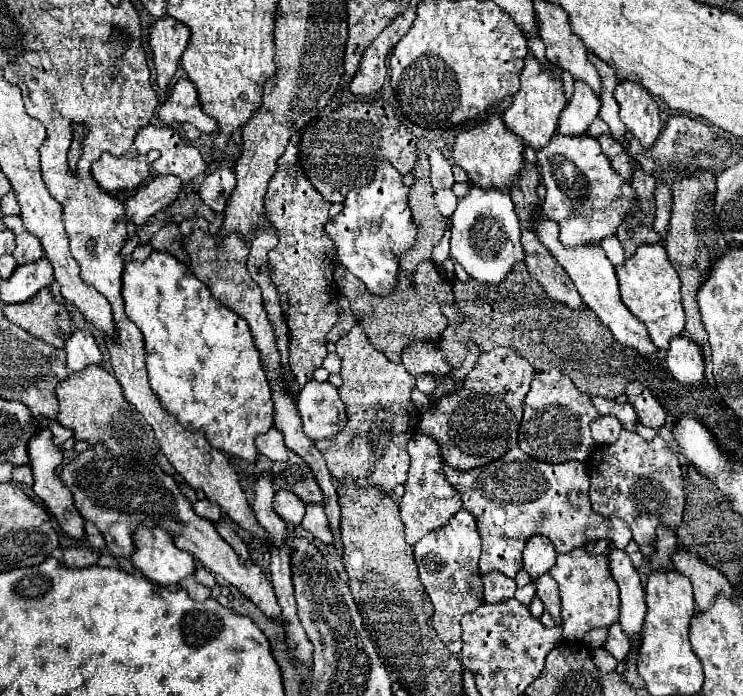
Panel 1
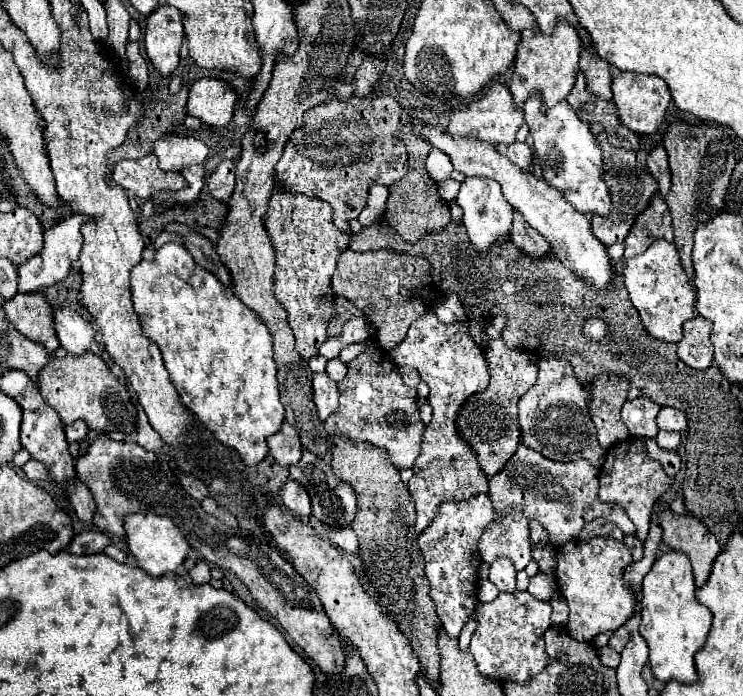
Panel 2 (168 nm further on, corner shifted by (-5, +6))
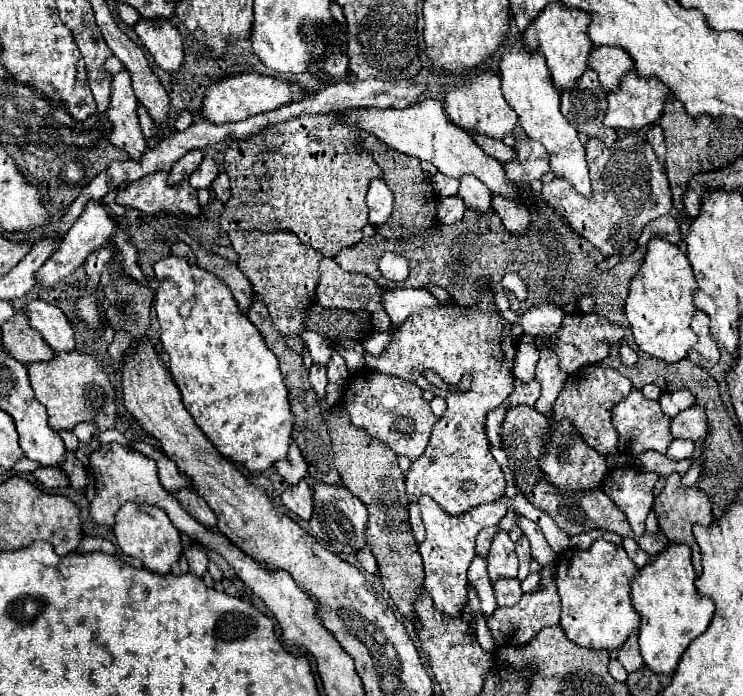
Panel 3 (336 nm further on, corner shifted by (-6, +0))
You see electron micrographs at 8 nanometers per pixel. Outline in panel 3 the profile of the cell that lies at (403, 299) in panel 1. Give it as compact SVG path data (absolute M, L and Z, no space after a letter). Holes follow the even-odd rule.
M325 257L319 265L321 275L315 287L317 303L321 307L337 309L367 309L375 311L381 307L383 289L371 279L359 273L343 271L333 259Z

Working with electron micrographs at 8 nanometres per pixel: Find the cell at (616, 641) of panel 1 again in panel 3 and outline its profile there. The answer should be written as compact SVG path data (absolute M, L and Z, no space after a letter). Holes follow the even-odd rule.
M633 631L633 633L629 635L629 639L625 641L625 645L619 649L617 661L619 661L629 673L643 669L643 659L641 659L641 653L639 653L639 643L637 643L637 631Z

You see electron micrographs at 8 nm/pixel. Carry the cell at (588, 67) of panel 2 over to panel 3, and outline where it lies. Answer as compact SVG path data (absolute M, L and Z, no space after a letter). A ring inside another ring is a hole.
M595 47L589 57L589 67L597 71L605 91L617 89L617 79L635 67L631 55L619 47Z

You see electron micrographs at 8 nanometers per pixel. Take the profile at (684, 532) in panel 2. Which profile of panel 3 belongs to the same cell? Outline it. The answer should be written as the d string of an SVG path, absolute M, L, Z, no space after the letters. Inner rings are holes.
M673 473L673 475L667 477L667 485L665 485L663 493L657 497L657 501L653 505L653 511L655 511L657 519L659 519L659 527L669 537L669 541L673 541L673 543L685 543L685 545L691 547L691 551L693 551L693 567L695 567L695 573L699 573L701 571L701 551L699 551L699 545L697 545L697 541L693 537L691 527L695 523L709 525L713 521L709 495L699 485L683 487L681 485L681 475Z

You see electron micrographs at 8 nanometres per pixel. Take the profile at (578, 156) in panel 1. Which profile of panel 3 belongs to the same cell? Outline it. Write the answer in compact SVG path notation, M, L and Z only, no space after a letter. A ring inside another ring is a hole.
M523 37L511 45L505 45L505 49L501 51L499 77L501 77L503 97L519 115L519 123L527 133L527 137L543 143L545 149L549 151L553 173L573 183L573 187L587 197L591 193L591 183L589 183L589 169L585 161L585 147L577 139L575 127L571 127L571 123L567 123L567 119L559 111L559 91L553 87L543 55L539 55L539 51L531 51L531 49L527 51Z

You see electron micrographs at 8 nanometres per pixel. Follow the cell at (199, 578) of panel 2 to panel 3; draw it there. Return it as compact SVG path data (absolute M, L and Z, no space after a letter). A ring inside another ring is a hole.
M191 545L191 547L185 549L183 553L185 553L187 561L189 561L189 569L191 569L191 573L195 573L197 577L203 577L203 573L207 571L207 561L209 561L207 555L205 555L205 551L199 549L197 545Z

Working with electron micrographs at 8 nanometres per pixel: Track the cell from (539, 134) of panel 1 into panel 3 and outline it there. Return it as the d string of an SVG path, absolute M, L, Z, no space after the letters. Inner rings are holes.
M557 1L547 5L537 15L537 19L533 19L533 23L525 29L527 45L531 49L539 49L545 55L553 83L559 91L565 91L565 87L573 87L579 75L583 75L583 71L587 69L587 59L593 49L593 41L587 35L589 23L591 23L591 15L587 15L581 9L565 7L561 5L561 1Z

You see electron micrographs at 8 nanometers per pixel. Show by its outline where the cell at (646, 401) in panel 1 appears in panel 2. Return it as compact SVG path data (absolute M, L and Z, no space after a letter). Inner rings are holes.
M662 407L656 423L660 429L668 429L668 431L684 431L686 429L686 415L680 409L674 407Z

